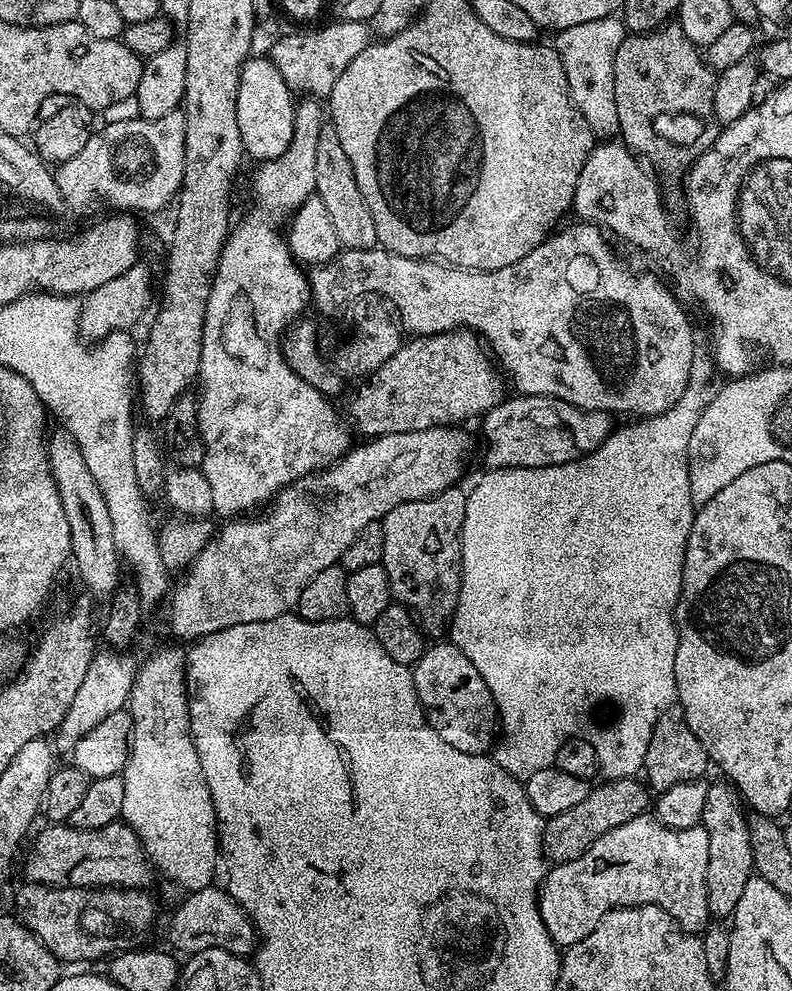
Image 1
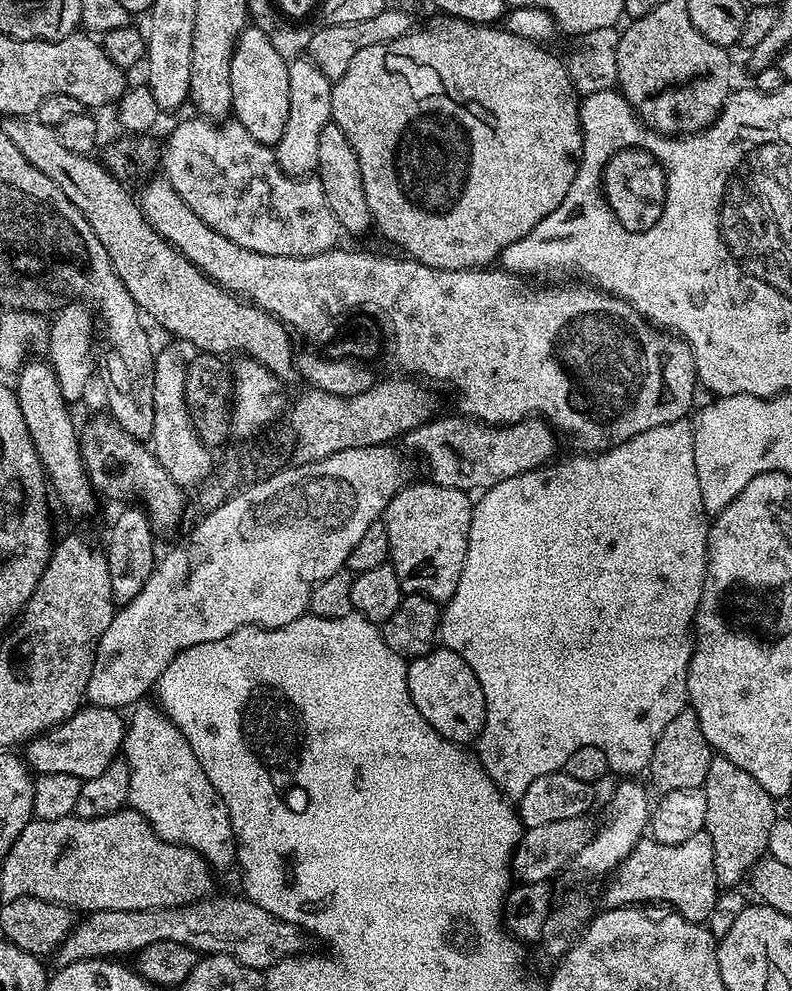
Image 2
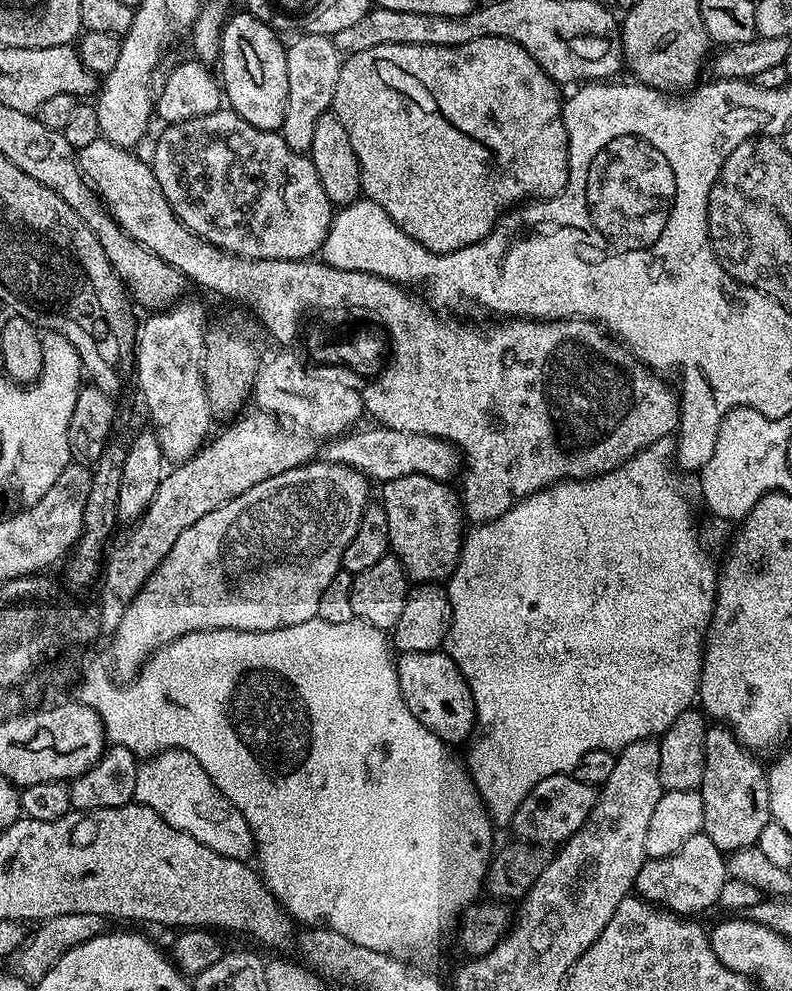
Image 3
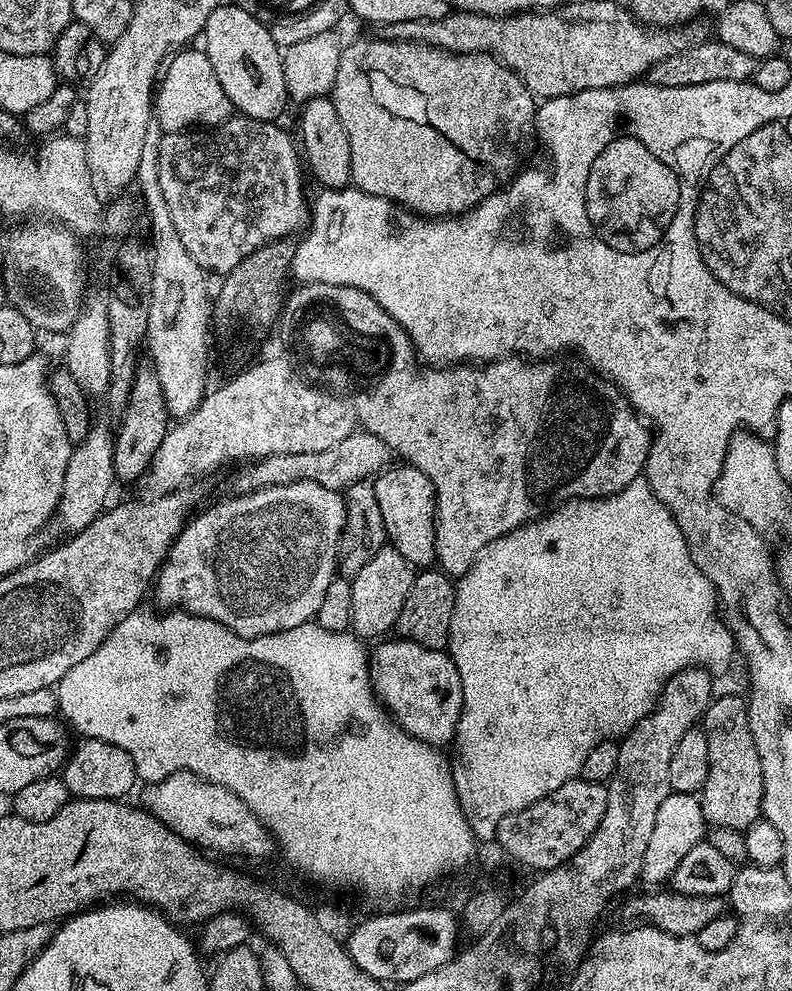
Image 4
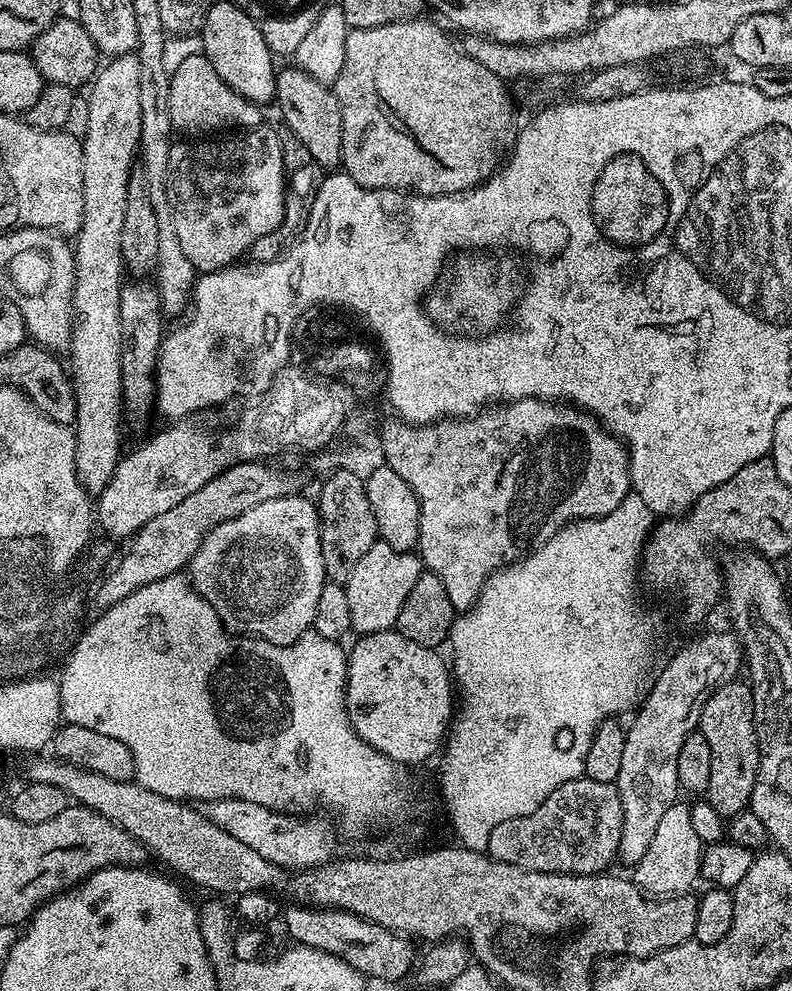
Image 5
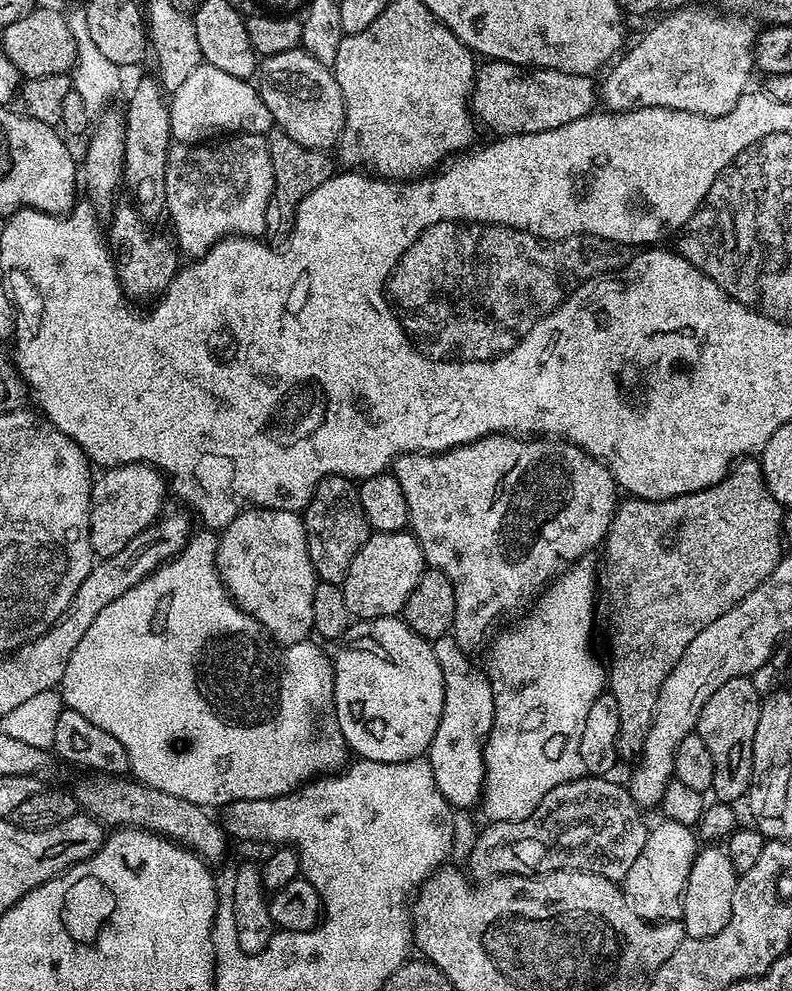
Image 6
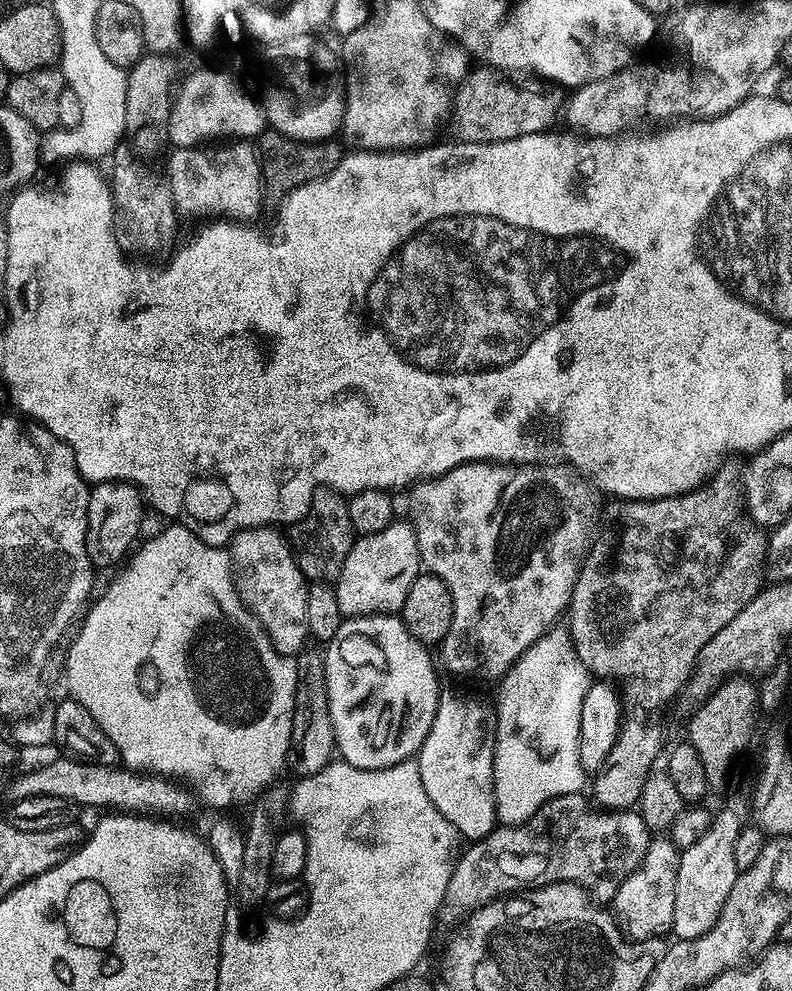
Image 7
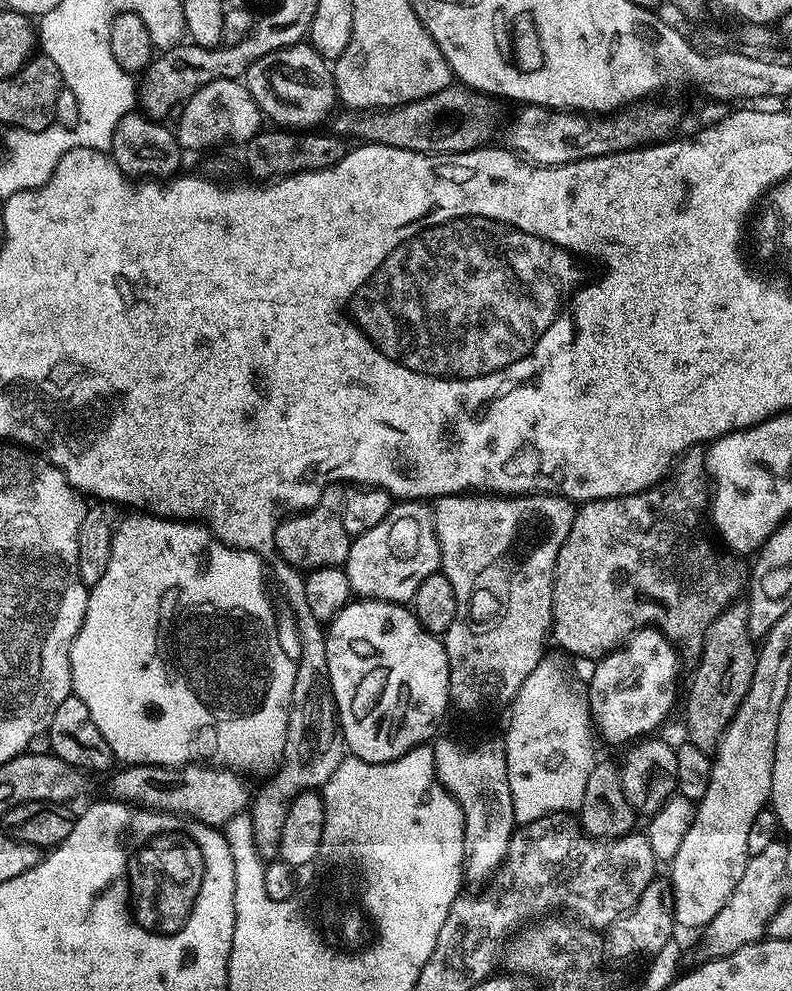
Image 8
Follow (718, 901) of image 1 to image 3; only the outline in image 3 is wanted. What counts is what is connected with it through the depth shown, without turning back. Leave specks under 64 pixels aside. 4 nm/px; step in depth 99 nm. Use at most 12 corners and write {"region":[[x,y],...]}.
{"region":[[709,727],[702,832],[725,854],[773,819],[768,774]]}

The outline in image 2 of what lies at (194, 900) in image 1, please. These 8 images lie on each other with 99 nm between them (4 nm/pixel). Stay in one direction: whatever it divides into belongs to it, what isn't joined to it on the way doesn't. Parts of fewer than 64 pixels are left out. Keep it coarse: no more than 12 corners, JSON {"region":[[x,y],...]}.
{"region":[[239,895],[87,913],[63,966],[153,942],[267,970],[305,951],[298,926]]}

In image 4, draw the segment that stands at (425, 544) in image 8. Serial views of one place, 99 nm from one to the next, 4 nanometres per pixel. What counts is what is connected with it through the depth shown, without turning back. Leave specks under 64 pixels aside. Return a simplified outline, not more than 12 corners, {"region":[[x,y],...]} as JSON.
{"region":[[390,546],[351,577],[351,631],[387,637],[415,577]]}

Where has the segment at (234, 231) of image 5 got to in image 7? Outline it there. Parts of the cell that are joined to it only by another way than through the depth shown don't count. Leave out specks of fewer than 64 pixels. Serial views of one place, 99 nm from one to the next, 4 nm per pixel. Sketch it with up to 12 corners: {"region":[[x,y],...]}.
{"region":[[255,143],[173,147],[177,213],[255,221]]}

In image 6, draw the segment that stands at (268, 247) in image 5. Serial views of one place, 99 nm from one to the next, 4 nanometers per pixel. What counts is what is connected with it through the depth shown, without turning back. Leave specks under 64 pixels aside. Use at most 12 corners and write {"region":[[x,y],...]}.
{"region":[[273,126],[264,232],[280,246],[310,190],[336,175],[327,151]]}

